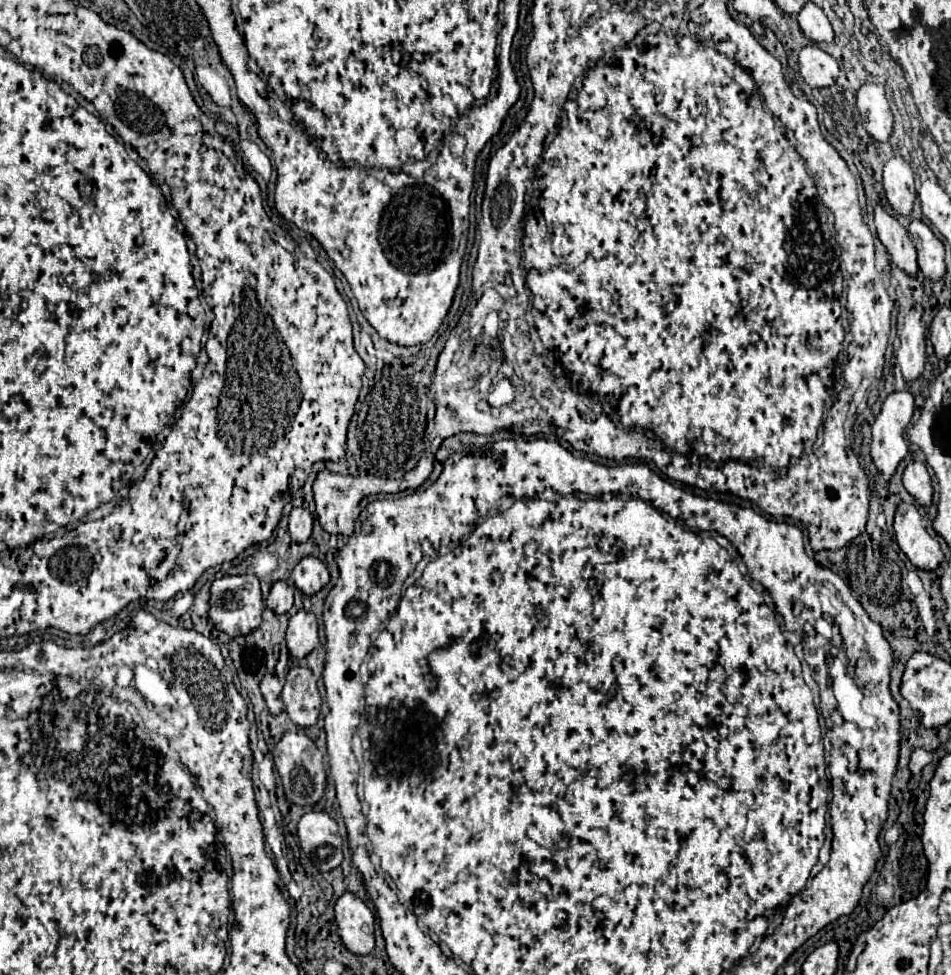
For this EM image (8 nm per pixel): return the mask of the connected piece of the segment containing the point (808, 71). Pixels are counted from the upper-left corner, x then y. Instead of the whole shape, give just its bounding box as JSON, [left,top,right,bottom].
[799,44,839,88]

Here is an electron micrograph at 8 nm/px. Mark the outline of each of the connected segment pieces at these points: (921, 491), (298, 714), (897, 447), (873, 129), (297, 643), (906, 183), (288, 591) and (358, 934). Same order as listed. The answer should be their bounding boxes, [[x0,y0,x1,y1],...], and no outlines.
[[903,462,933,506],[283,666,321,728],[871,390,915,480],[857,82,893,142],[287,610,319,658],[883,156,917,216],[267,580,293,616],[335,892,375,954]]

